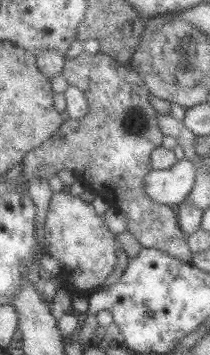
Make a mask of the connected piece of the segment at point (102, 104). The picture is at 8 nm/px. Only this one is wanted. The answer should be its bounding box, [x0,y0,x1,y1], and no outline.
[21,52,193,262]

